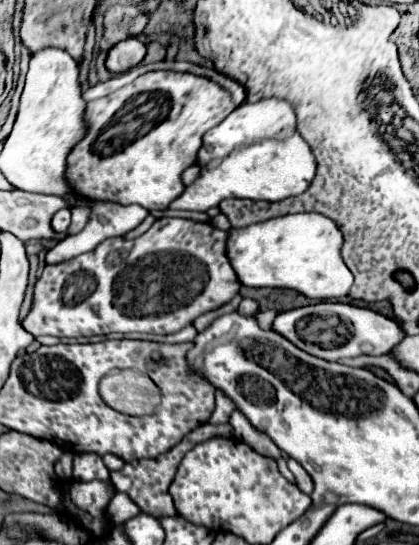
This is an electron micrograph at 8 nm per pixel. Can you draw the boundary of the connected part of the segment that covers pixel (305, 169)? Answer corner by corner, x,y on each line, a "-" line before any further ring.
261,99
237,107
223,123
205,133
197,165
201,167
199,179
189,185
169,209
199,212
209,209
207,213
215,217
219,215
219,203
229,197
263,201
295,197
307,191
317,169
311,147
297,131
293,105
283,99

